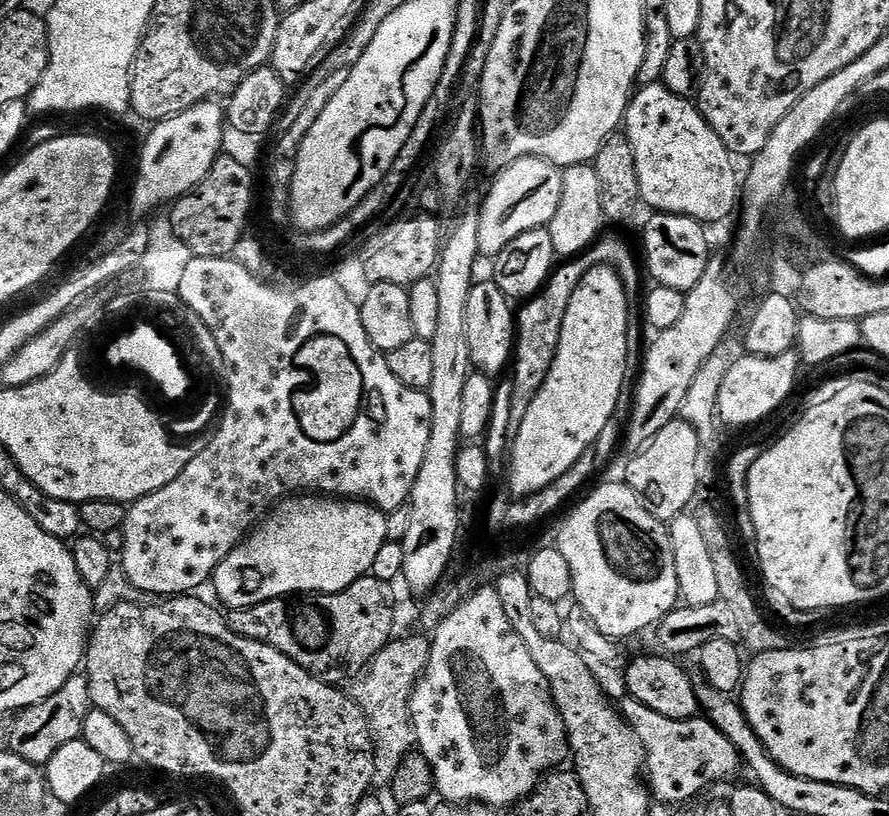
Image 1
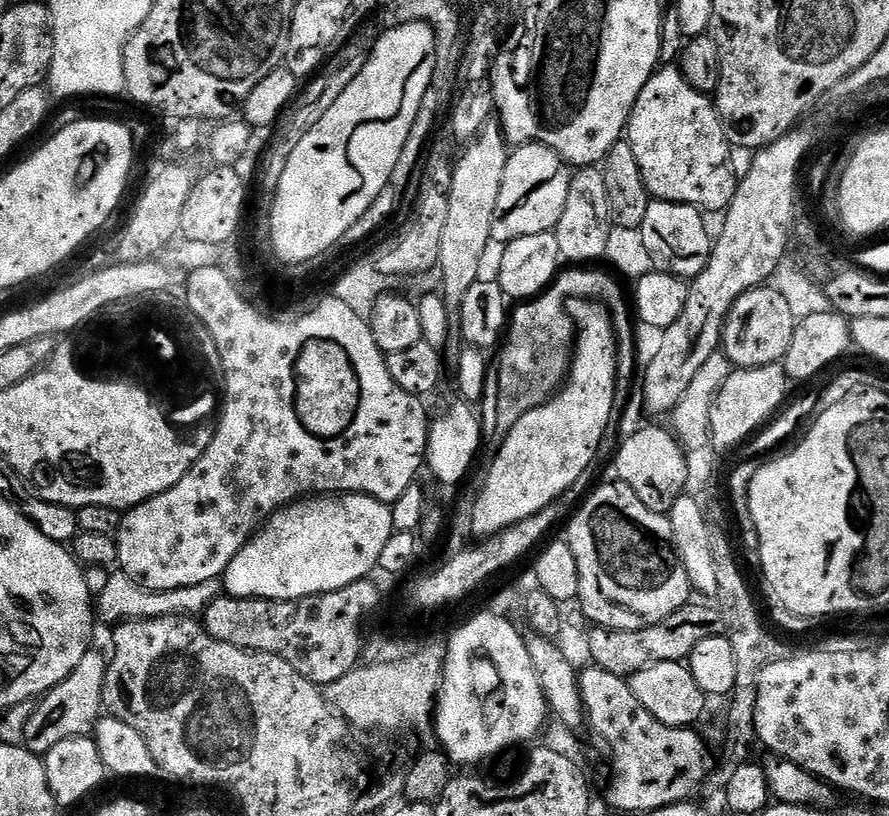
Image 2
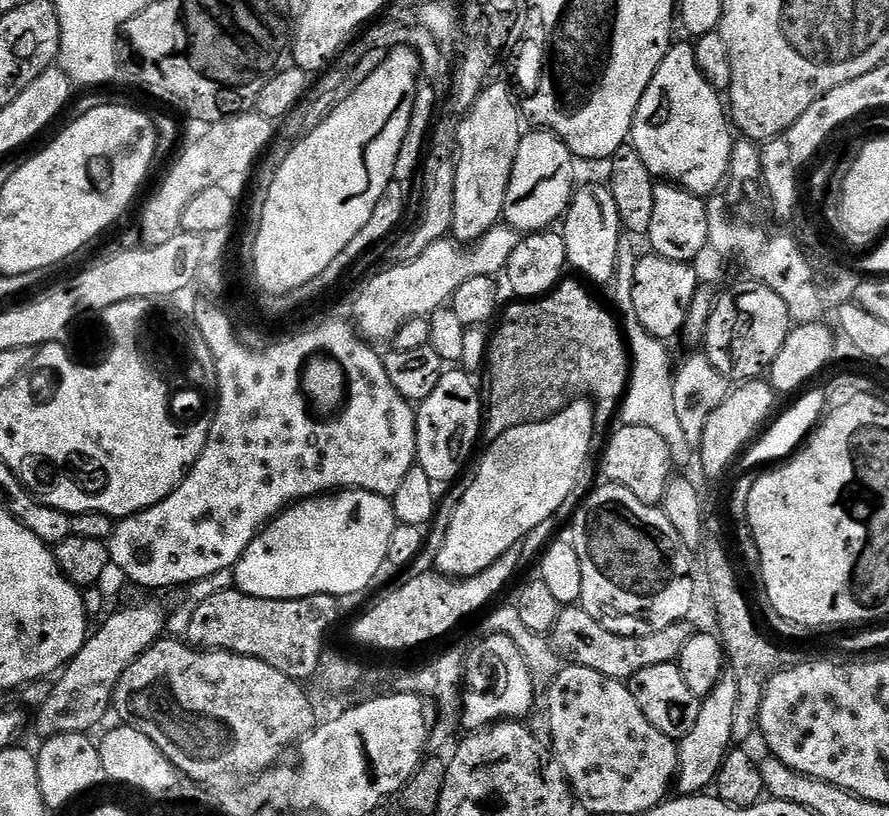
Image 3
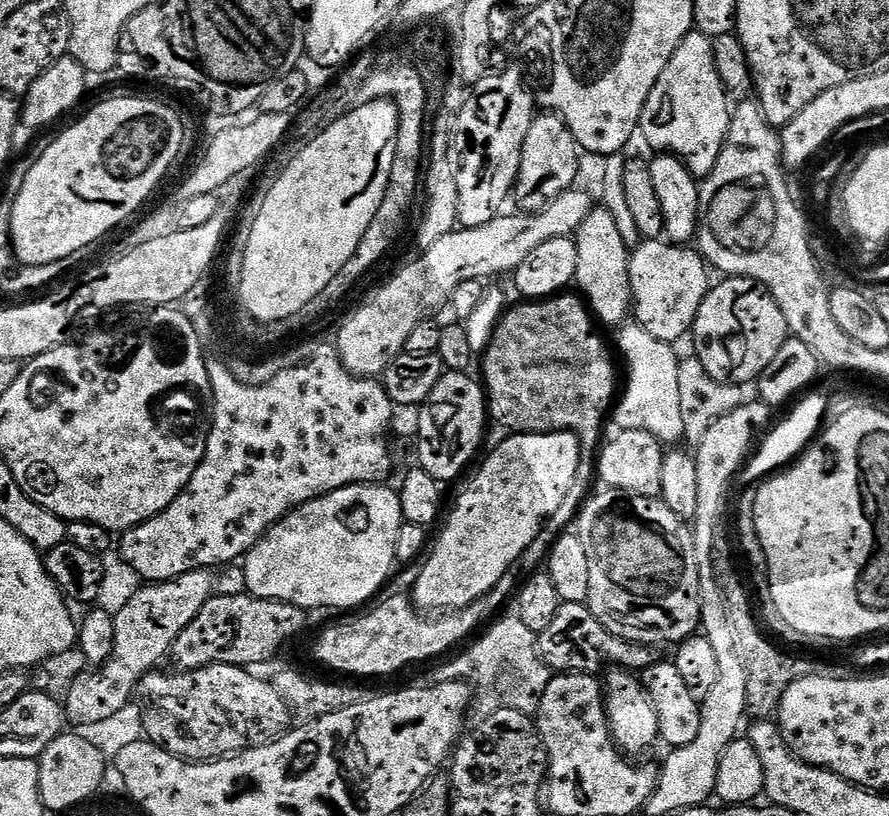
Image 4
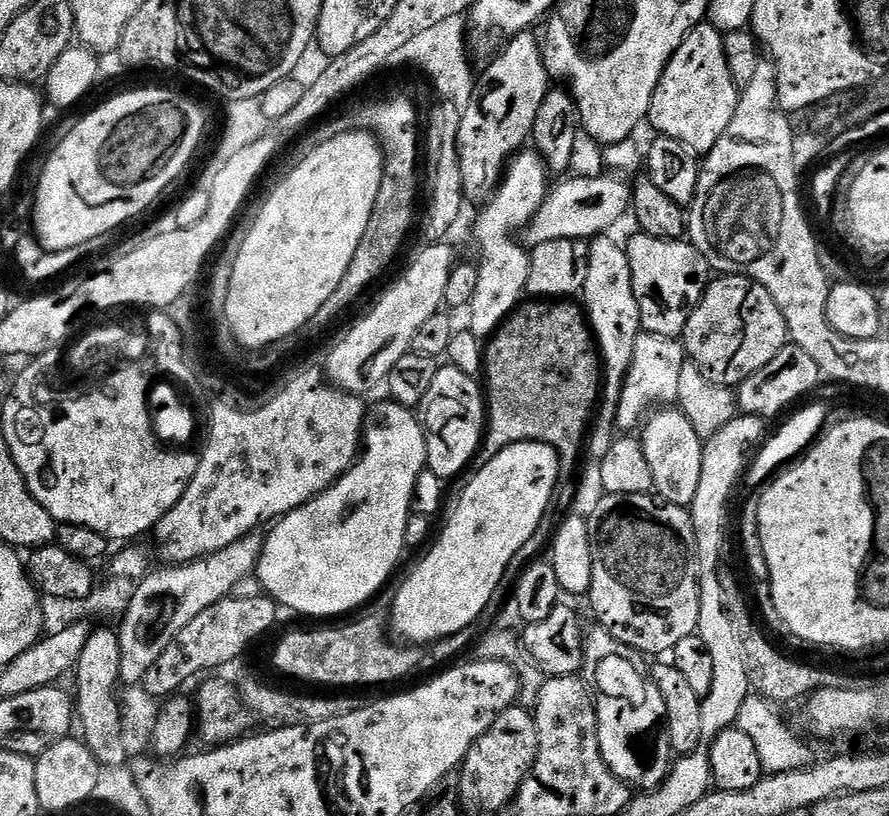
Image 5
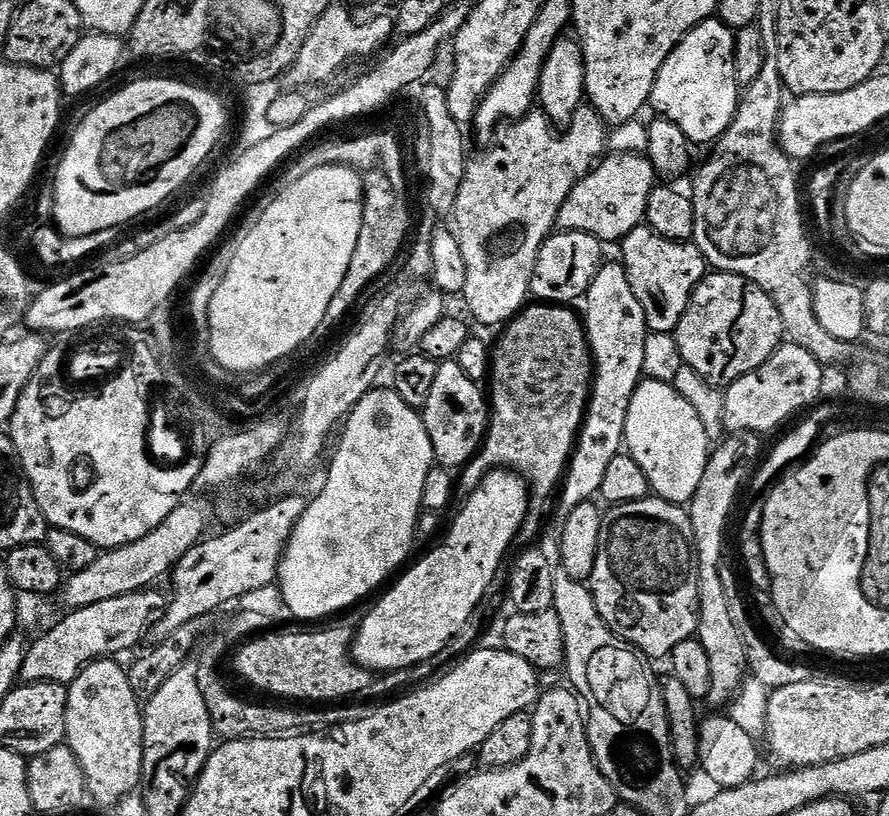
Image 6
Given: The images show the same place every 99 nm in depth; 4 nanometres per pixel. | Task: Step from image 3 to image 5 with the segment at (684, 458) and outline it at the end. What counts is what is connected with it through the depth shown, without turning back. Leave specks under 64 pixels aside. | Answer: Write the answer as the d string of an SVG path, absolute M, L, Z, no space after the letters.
M640 333L635 340L634 358L624 379L616 406L616 428L622 432L632 432L641 425L643 418L659 406L675 403L678 394L679 372L686 362L683 345L672 338L651 336Z

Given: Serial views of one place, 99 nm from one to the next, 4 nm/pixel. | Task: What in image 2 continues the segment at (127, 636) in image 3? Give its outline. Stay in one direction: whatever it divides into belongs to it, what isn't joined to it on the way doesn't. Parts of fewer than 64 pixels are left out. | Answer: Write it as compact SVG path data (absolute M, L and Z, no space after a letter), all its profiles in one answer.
M89 650L74 666L74 670L58 686L44 693L36 711L25 724L23 747L43 754L54 750L58 742L66 742L66 738L92 736L97 722L100 721L104 708L104 679L108 669L108 660L97 650Z

